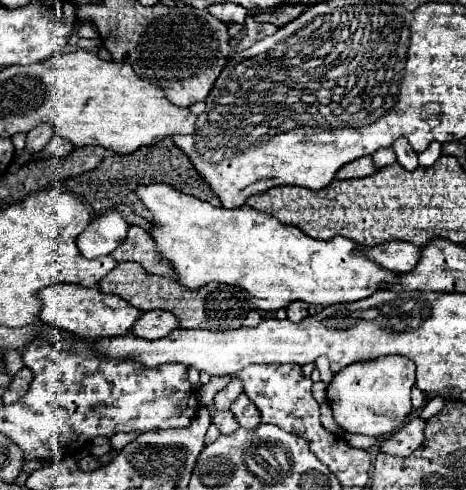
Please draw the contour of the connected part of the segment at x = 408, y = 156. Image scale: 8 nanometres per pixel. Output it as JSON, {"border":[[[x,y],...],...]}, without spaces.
{"border":[[[405,137],[397,139],[397,141],[393,143],[393,149],[395,149],[395,153],[397,153],[397,161],[399,161],[407,171],[417,169],[417,153],[411,149],[411,145],[409,145],[409,141],[405,141]]]}

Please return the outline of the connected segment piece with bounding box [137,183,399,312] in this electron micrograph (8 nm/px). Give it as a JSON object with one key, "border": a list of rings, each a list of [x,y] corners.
{"border":[[[169,183],[139,185],[137,195],[155,217],[155,225],[151,227],[153,229],[151,237],[155,241],[157,253],[175,267],[179,275],[179,283],[189,289],[199,289],[211,281],[239,285],[241,289],[251,293],[251,298],[259,299],[259,310],[273,312],[285,309],[293,301],[305,301],[309,305],[323,305],[323,307],[335,303],[359,301],[371,297],[377,289],[385,289],[387,285],[397,283],[399,277],[397,273],[367,259],[357,249],[359,245],[347,237],[337,235],[329,241],[311,239],[297,227],[283,225],[267,213],[257,213],[249,205],[241,209],[215,207],[207,201],[195,199],[193,195],[173,189],[173,185]]]}

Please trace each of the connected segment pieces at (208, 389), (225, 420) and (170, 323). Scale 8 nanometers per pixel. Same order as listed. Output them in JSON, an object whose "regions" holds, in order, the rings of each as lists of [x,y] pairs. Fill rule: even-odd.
{"regions":[[[[211,377],[211,381],[205,383],[205,385],[201,385],[201,389],[199,389],[199,399],[201,399],[201,403],[209,405],[209,403],[213,401],[215,393],[217,393],[219,389],[223,389],[225,383],[229,383],[229,381],[231,381],[231,377]]],[[[215,411],[215,415],[213,415],[211,421],[213,421],[213,425],[215,425],[223,435],[233,433],[233,431],[239,429],[239,425],[237,425],[237,421],[235,421],[235,417],[233,417],[231,411]]],[[[145,311],[141,315],[141,319],[137,319],[135,327],[133,327],[133,335],[141,337],[141,339],[161,339],[167,337],[167,333],[171,333],[173,329],[179,329],[179,321],[171,311]]]]}

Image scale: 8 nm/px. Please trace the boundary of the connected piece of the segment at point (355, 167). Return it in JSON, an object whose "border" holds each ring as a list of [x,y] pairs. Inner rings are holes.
{"border":[[[363,157],[361,161],[351,161],[349,165],[341,167],[337,179],[355,179],[355,177],[371,177],[377,173],[377,165],[371,157]]]}

